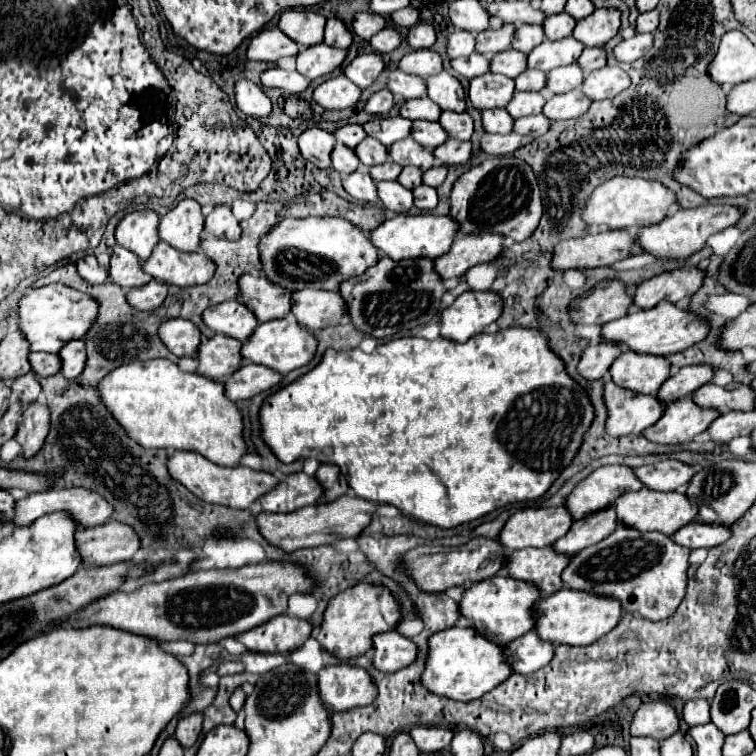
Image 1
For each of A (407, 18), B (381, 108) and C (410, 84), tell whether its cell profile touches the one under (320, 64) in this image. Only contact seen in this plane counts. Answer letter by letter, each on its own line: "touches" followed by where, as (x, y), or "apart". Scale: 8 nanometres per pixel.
A: apart
B: apart
C: apart

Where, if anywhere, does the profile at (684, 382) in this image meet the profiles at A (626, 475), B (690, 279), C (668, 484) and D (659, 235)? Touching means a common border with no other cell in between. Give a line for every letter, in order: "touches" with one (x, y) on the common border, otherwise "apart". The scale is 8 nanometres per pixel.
A: apart
B: apart
C: apart
D: apart

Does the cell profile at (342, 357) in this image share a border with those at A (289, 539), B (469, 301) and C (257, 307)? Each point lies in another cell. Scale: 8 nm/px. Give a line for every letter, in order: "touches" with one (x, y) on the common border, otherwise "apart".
A: touches (364, 498)
B: touches (460, 341)
C: apart

